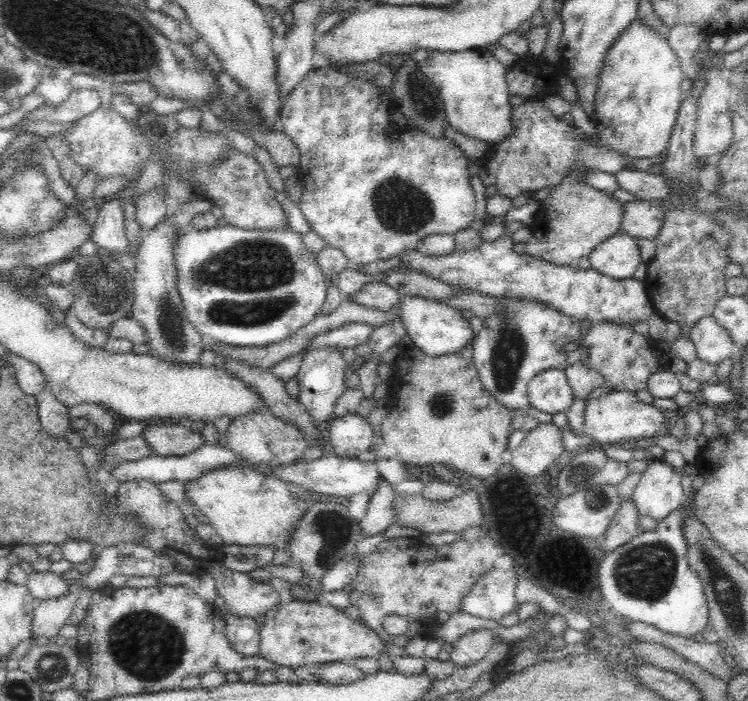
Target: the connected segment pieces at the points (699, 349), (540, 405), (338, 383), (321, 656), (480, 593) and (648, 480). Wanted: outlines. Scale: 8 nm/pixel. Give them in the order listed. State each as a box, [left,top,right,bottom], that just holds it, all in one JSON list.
[[689,316,732,365],[526,369,575,415],[296,349,347,424],[259,599,385,669],[460,568,517,621],[633,461,687,522]]

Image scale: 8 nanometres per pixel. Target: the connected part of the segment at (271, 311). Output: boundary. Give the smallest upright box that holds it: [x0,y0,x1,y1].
[175,223,327,347]

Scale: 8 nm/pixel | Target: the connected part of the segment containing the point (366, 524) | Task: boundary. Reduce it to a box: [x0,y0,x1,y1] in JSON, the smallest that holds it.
[360,476,396,537]

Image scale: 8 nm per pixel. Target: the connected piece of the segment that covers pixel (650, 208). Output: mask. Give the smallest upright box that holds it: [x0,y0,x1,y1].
[619,199,662,238]

